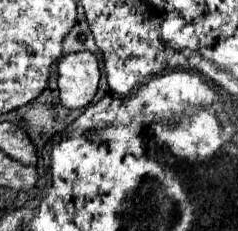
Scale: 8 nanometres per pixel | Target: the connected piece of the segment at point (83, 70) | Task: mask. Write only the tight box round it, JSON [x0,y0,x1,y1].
[58,51,98,107]

